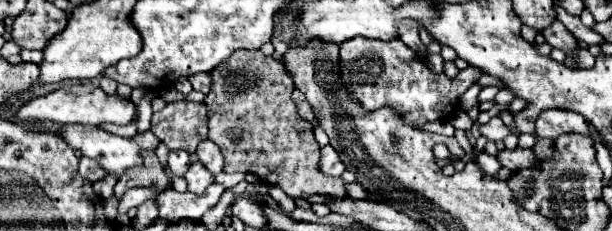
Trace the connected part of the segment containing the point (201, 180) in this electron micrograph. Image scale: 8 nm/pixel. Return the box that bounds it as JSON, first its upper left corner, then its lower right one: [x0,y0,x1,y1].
[184,161,214,195]

